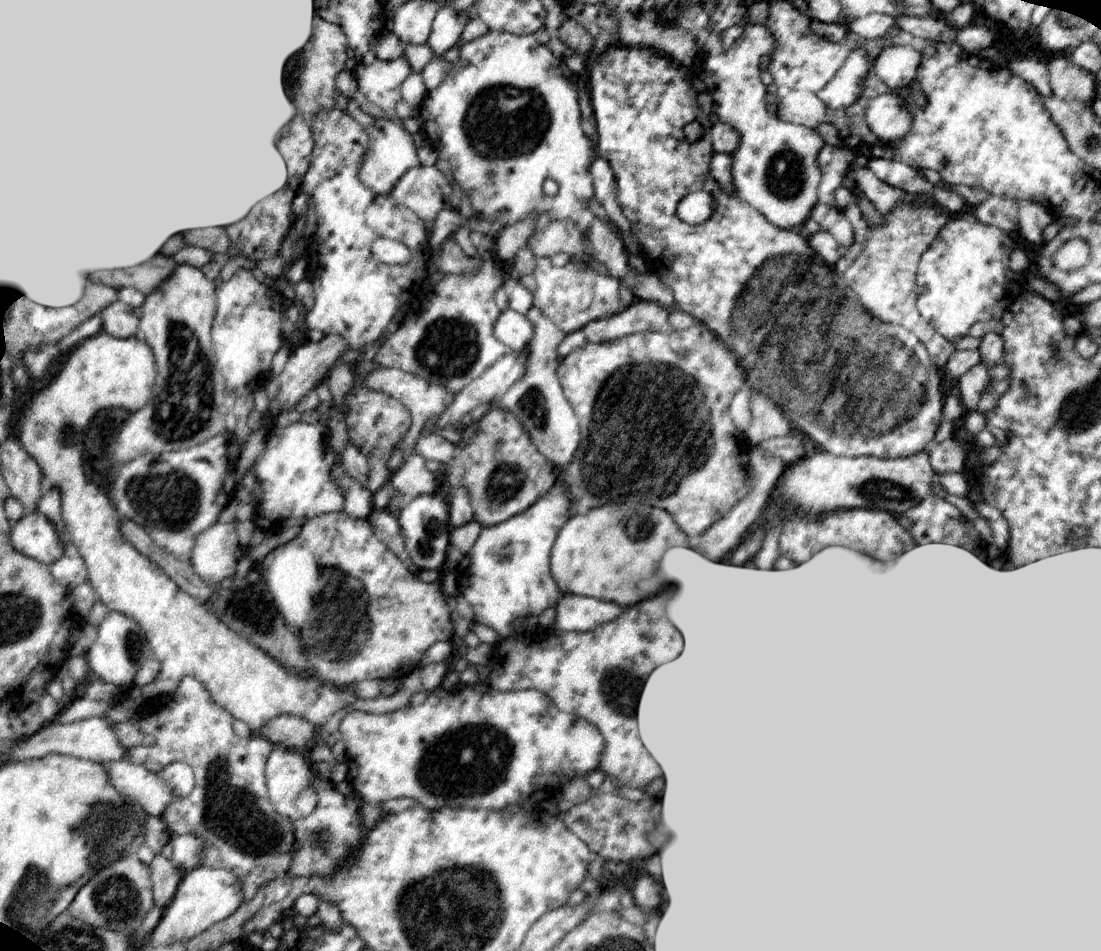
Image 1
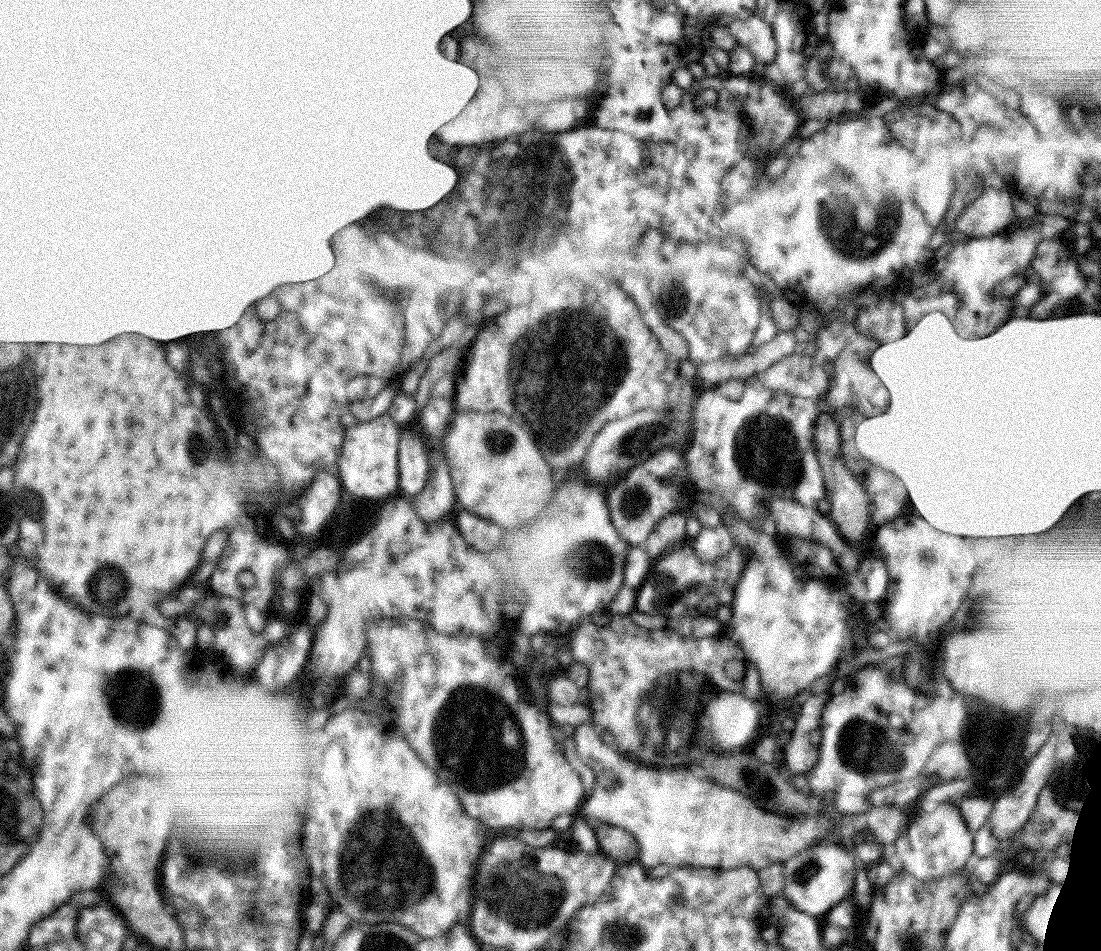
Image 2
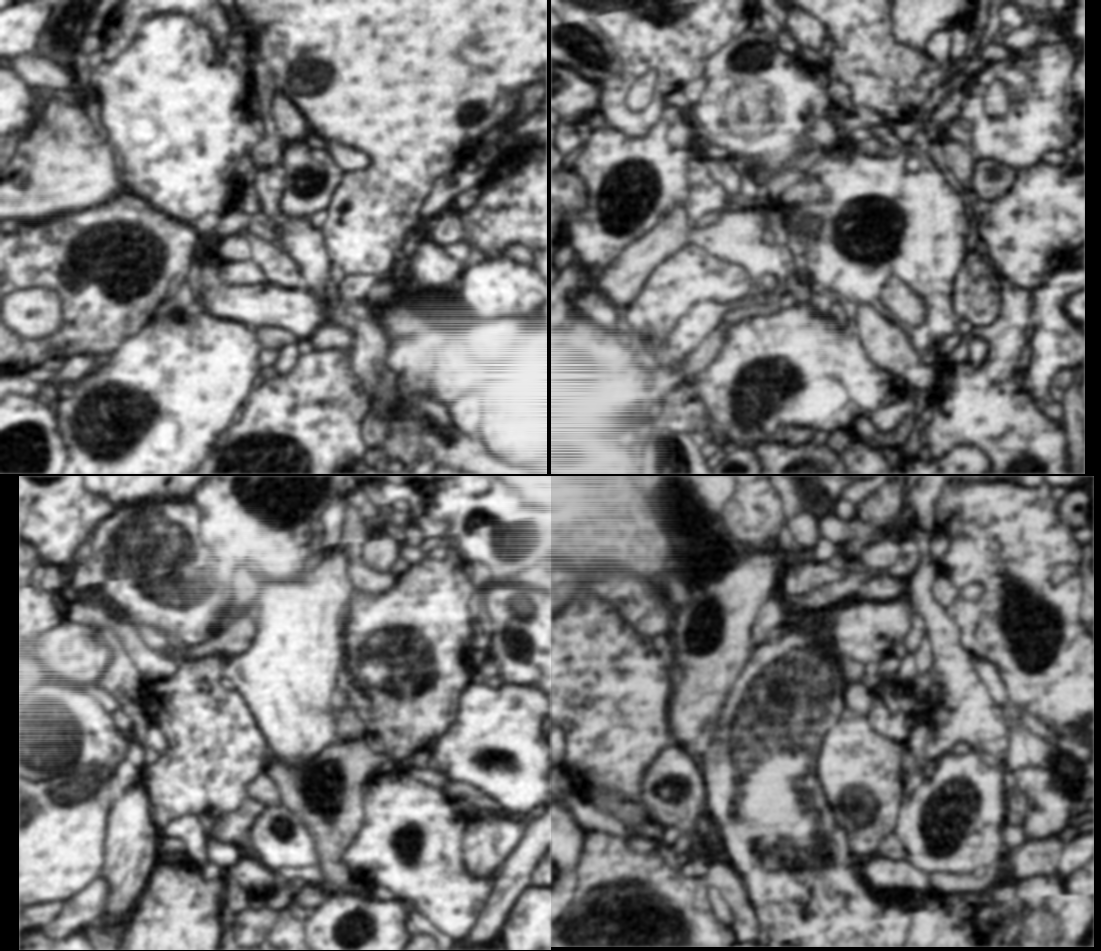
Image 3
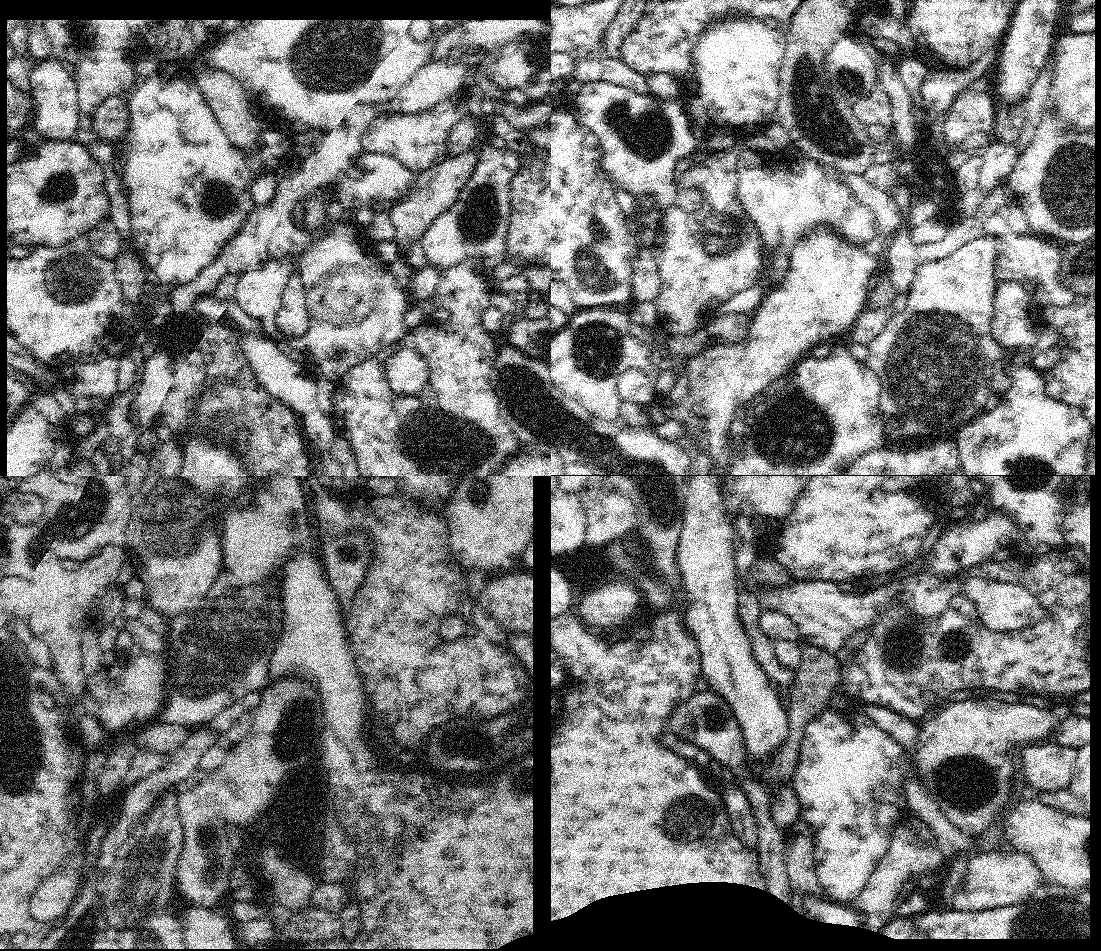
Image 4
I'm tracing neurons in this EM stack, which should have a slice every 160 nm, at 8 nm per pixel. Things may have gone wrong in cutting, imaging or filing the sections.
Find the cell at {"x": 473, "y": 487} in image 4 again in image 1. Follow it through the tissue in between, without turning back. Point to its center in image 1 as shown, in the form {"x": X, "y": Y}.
{"x": 622, "y": 553}

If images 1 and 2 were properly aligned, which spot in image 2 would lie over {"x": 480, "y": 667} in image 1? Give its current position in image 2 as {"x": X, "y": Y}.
{"x": 530, "y": 661}

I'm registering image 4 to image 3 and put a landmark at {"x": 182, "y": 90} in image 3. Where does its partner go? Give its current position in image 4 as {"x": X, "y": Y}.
{"x": 835, "y": 812}

